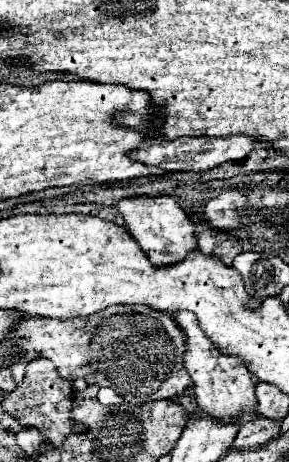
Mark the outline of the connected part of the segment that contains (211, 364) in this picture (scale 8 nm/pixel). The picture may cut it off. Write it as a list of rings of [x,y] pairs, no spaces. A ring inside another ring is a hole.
[[[184,311],[172,315],[178,327],[186,335],[186,351],[184,351],[184,367],[194,379],[194,393],[200,409],[210,413],[218,421],[232,421],[234,417],[250,419],[248,413],[256,413],[256,395],[254,395],[254,381],[250,371],[246,369],[240,357],[230,357],[214,345],[204,331],[200,329],[194,313]]]

